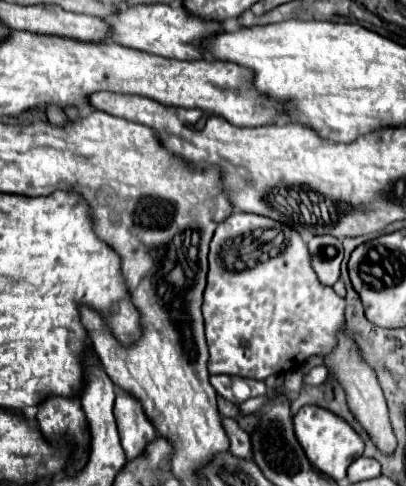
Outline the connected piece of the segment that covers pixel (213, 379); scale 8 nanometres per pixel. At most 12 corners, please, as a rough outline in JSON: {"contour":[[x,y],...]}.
{"contour":[[210,376],[210,384],[220,396],[238,404],[232,394],[230,376]]}

